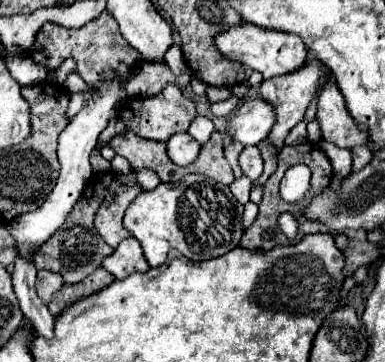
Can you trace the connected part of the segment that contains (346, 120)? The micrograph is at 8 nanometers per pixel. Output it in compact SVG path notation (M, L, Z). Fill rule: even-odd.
M330 77L330 81L322 87L322 93L318 97L316 121L320 123L324 141L330 141L338 147L352 149L356 145L368 143L368 131L356 125L356 121L348 113L344 95L340 93L334 77Z

